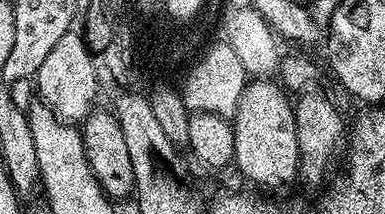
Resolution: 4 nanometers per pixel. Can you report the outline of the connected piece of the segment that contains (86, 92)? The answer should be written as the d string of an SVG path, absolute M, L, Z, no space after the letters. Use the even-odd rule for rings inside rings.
M70 30L58 39L33 77L38 99L53 110L57 119L74 125L86 120L87 115L93 111L94 104L91 103L94 102L95 92L97 93L99 88L99 79L95 76L95 63L91 51L87 49L87 41L76 32Z

